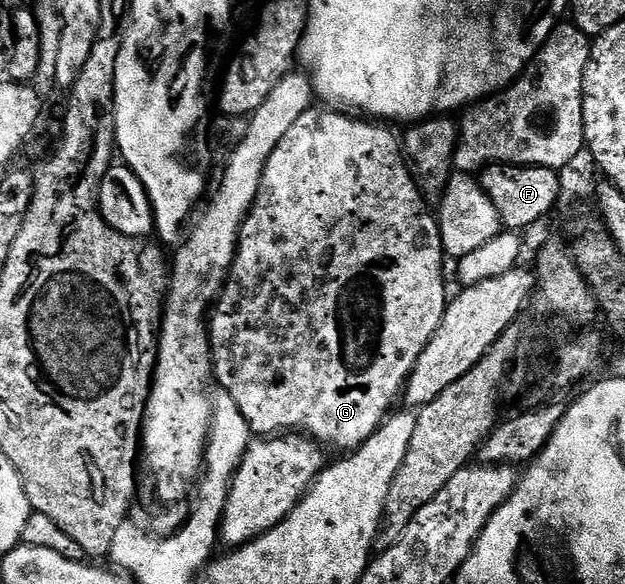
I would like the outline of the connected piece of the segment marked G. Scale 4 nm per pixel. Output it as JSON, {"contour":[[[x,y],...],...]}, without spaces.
{"contour":[[[330,106],[318,107],[322,108],[307,108],[292,126],[288,126],[288,132],[280,138],[262,170],[258,193],[242,221],[230,273],[226,275],[226,283],[216,297],[208,320],[210,358],[214,362],[213,379],[218,380],[217,387],[240,406],[240,414],[244,414],[255,437],[274,438],[297,430],[327,449],[357,450],[382,427],[391,411],[389,408],[403,395],[406,381],[414,373],[422,351],[430,345],[442,325],[448,303],[446,272],[442,269],[442,235],[435,213],[426,209],[428,201],[410,173],[399,137],[393,136],[385,123],[359,118]]]}

